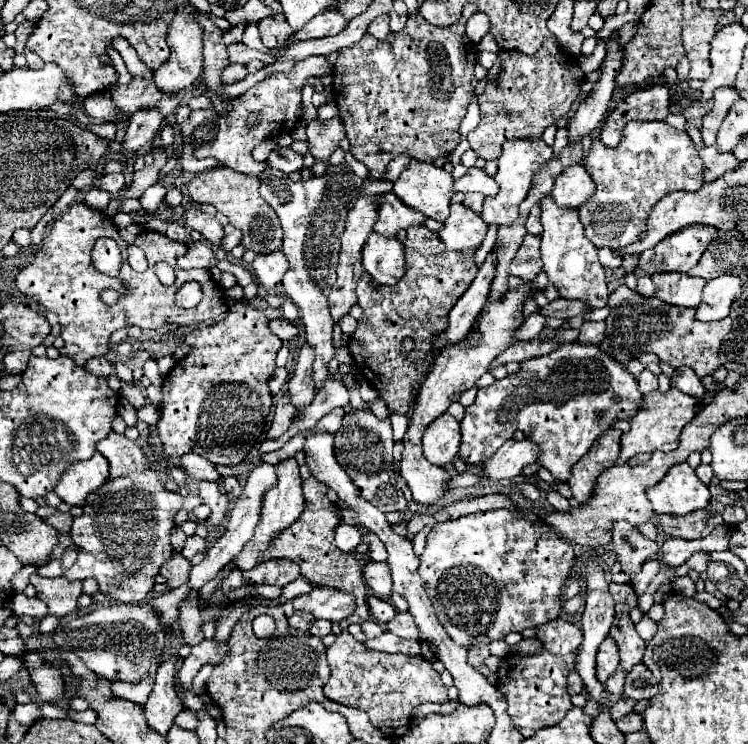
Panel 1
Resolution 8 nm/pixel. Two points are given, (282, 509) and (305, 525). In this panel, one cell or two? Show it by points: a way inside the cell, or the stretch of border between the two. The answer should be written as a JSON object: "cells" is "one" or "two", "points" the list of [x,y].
{"cells":"two","points":[[258,559],[264,556],[265,551],[269,549],[273,537],[277,537],[283,529],[294,525],[294,522],[302,515],[305,508],[303,480]]}

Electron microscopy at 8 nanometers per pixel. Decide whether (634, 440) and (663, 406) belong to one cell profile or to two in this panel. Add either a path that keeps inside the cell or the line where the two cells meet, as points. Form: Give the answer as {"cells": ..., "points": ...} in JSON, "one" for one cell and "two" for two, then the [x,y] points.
{"cells":"one","points":[[647,424]]}

